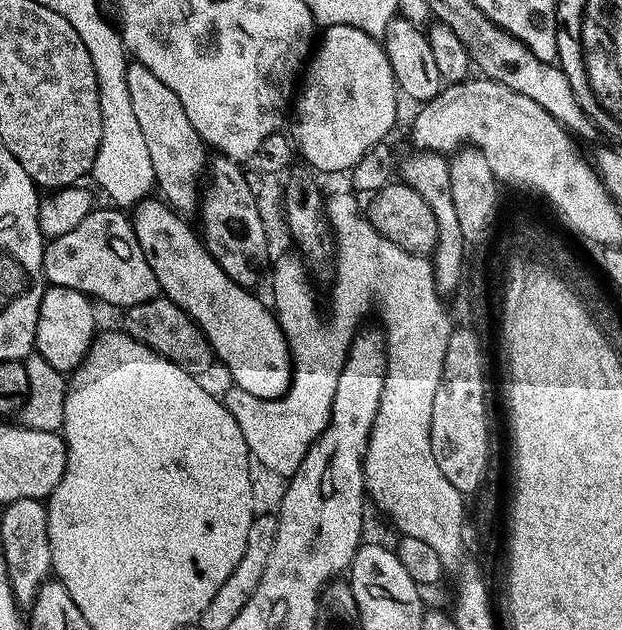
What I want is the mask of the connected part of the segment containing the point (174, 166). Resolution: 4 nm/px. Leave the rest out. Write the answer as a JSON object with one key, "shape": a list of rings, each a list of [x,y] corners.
{"shape":[[[131,63],[127,68],[129,87],[129,99],[133,99],[133,111],[137,115],[137,123],[141,123],[141,131],[145,135],[145,143],[149,147],[149,159],[153,159],[153,171],[155,172],[155,185],[160,189],[162,200],[170,205],[172,209],[180,214],[188,215],[200,208],[201,205],[201,185],[199,189],[199,176],[206,174],[209,169],[209,157],[207,161],[208,146],[203,144],[201,135],[189,123],[189,115],[185,115],[185,107],[181,107],[181,99],[149,71],[149,67],[138,63]]]}

